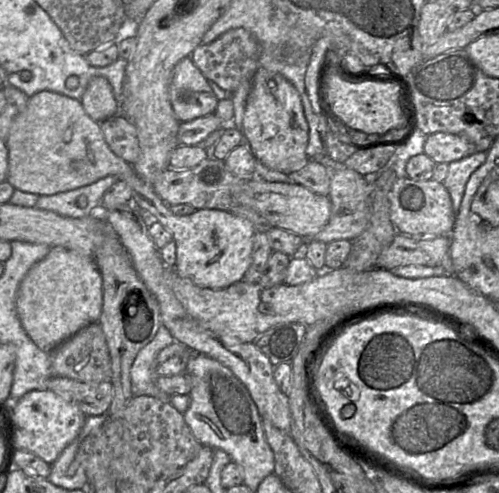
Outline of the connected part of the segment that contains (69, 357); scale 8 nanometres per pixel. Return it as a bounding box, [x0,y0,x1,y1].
[51,322,111,382]

